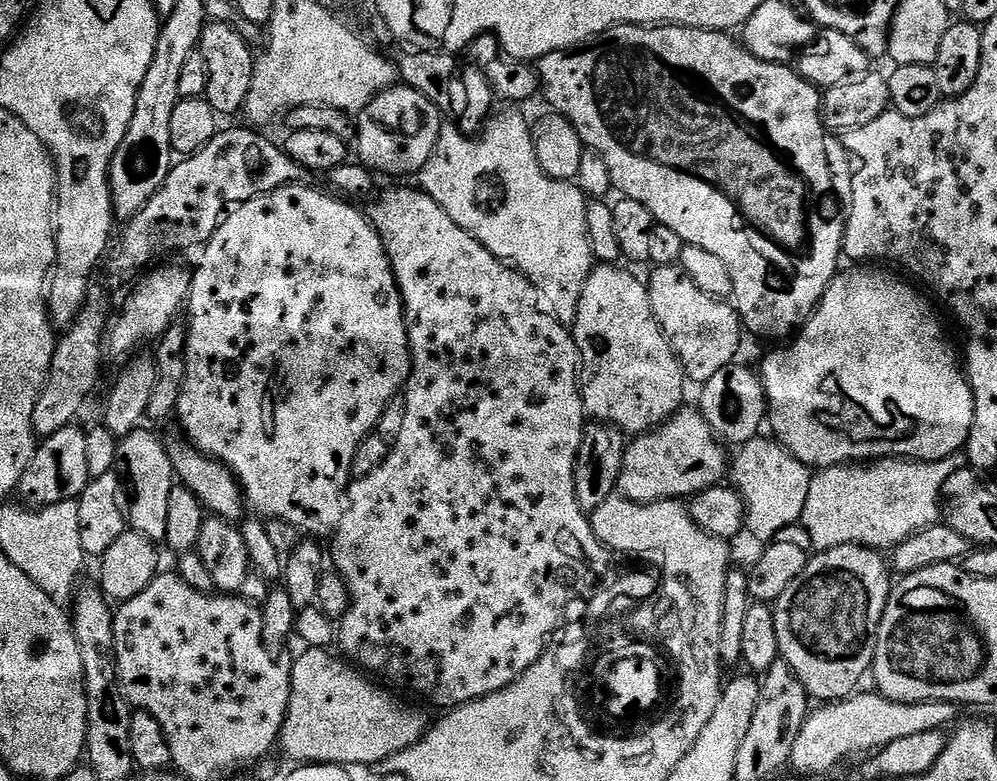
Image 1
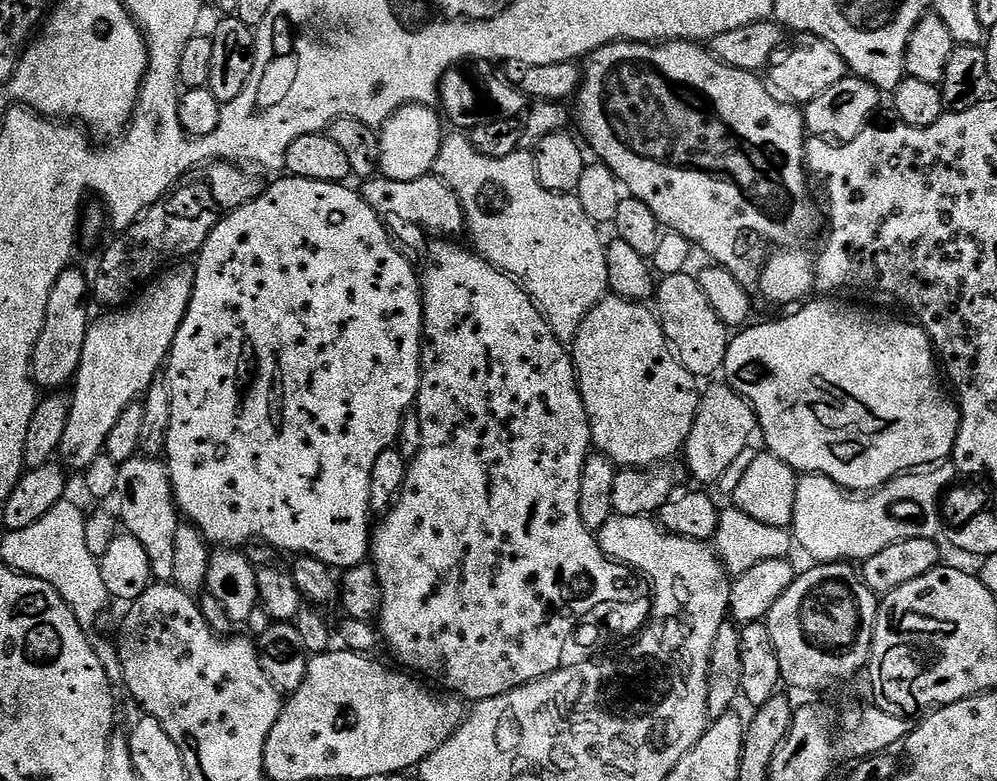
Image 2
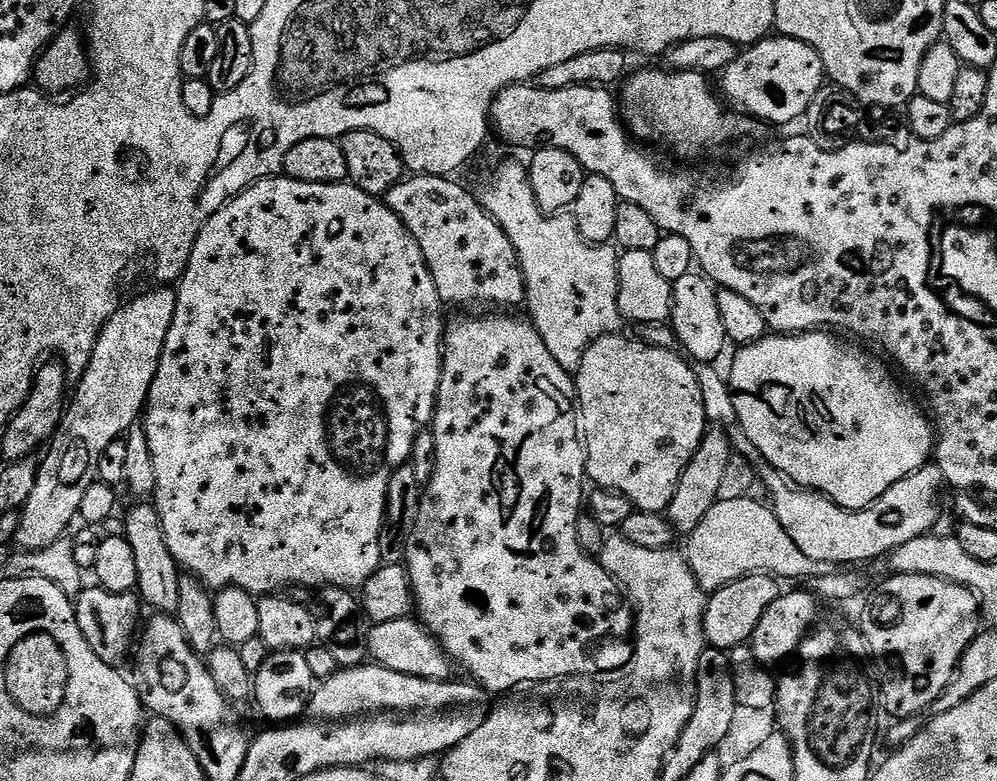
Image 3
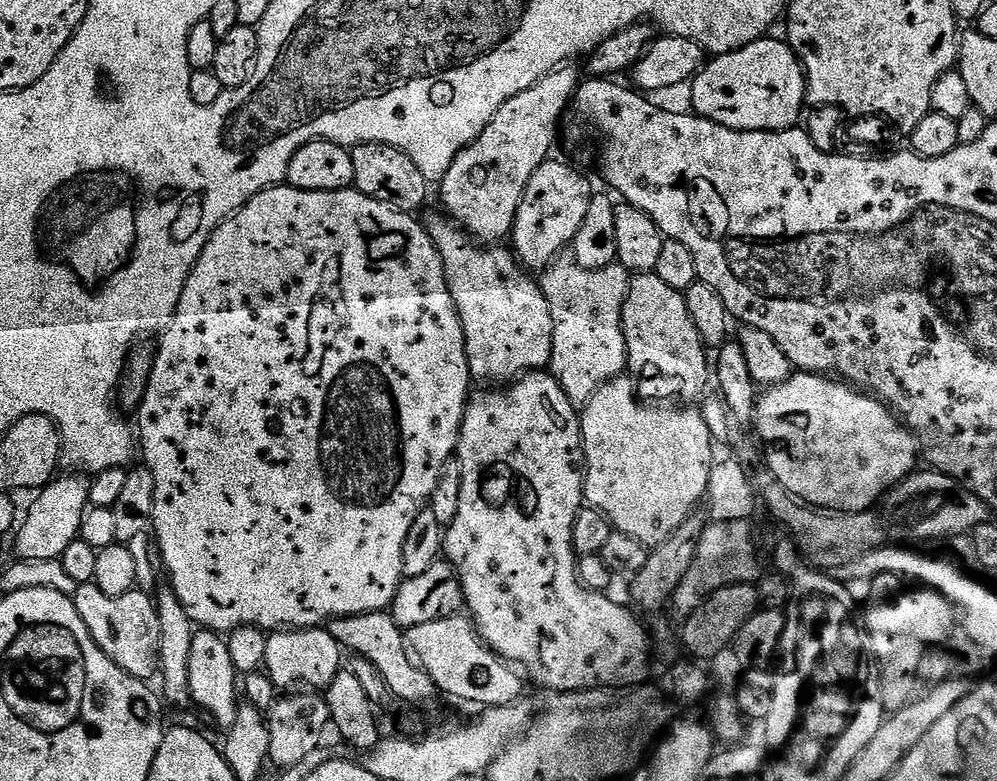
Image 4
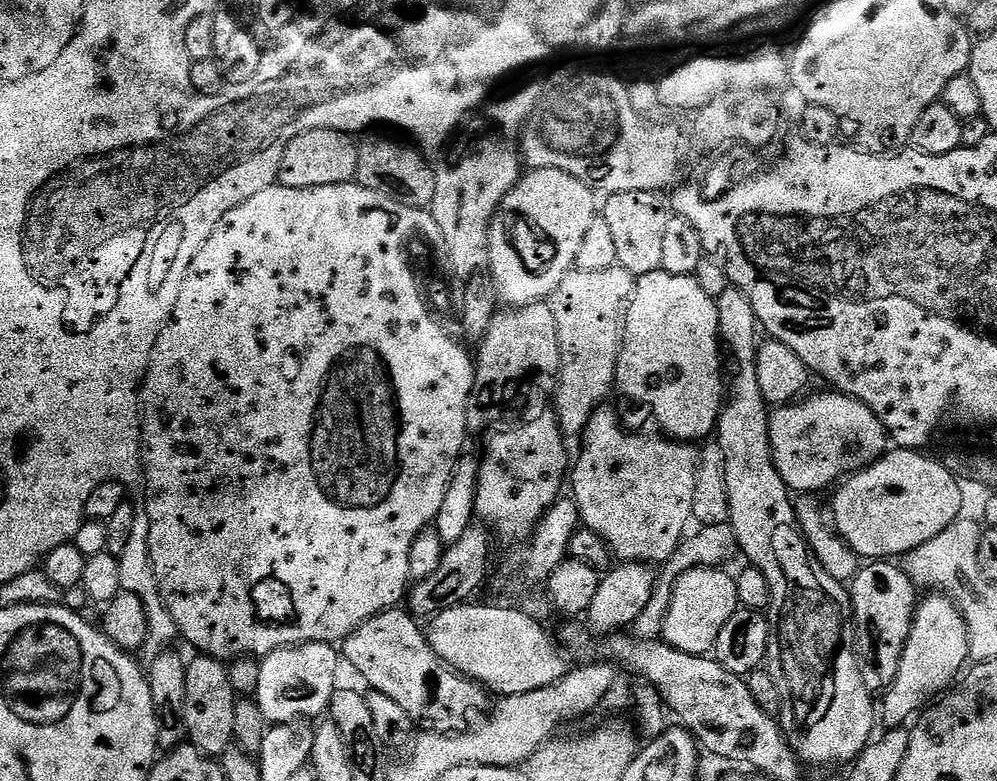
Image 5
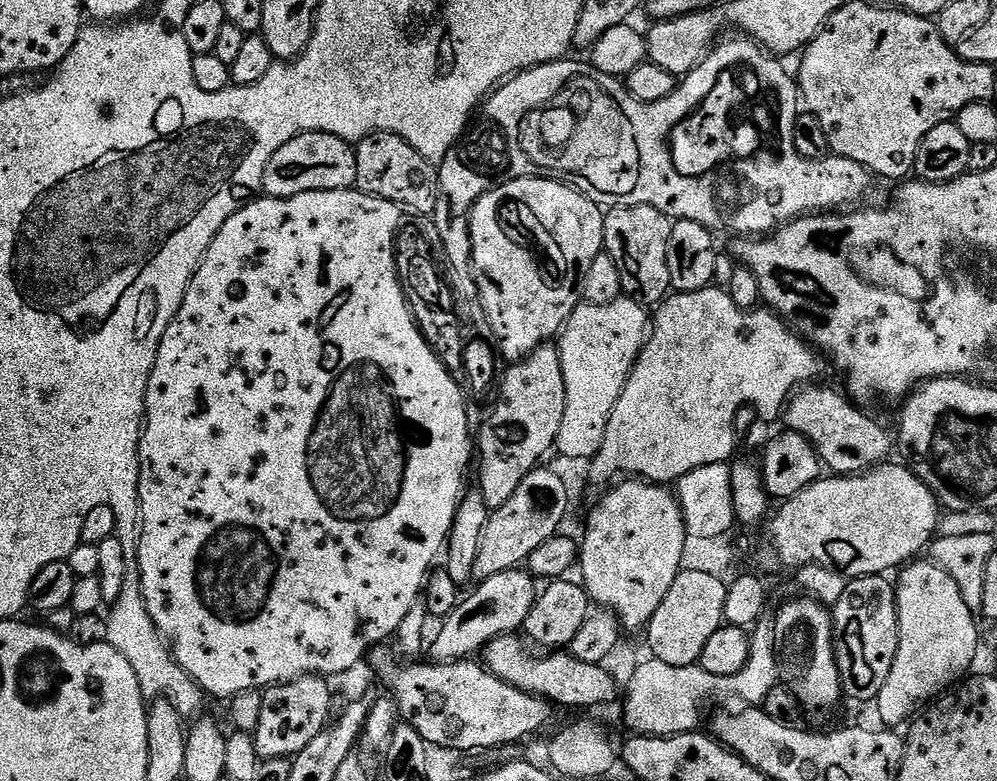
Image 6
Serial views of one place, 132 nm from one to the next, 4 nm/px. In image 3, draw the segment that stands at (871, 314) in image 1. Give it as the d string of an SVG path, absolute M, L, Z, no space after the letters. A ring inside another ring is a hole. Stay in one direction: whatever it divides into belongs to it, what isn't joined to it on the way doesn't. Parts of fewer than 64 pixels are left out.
M828 330L765 334L758 342L745 344L737 351L740 353L733 358L726 379L732 389L739 431L754 442L764 461L789 476L793 485L820 492L839 508L856 512L868 508L894 482L902 482L902 478L933 459L934 424L900 389L883 359L875 360L855 348L860 346L839 338L844 339Z

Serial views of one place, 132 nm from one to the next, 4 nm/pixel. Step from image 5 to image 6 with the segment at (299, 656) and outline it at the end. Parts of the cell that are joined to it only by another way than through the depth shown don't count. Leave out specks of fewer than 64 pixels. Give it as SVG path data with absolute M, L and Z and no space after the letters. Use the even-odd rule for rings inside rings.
M303 676L290 683L273 685L263 691L262 698L261 717L254 733L254 742L263 761L296 756L327 727L332 716L330 708L334 696L325 677Z

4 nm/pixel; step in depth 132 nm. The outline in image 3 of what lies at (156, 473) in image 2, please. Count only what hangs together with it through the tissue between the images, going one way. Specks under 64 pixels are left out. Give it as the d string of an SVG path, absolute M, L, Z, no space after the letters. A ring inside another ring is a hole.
M136 502L124 520L122 535L130 542L130 550L134 550L134 562L138 565L138 582L135 591L145 605L148 604L160 614L174 614L178 610L178 586L182 579L182 569L177 564L174 554L170 554L170 546L166 546L164 527L155 507L148 502Z

